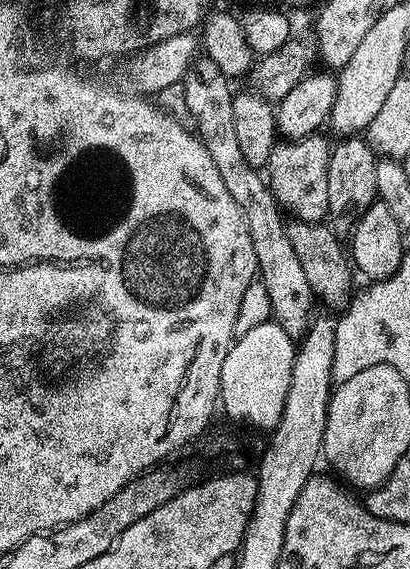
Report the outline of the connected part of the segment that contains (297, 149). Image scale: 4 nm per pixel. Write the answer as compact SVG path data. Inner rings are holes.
M317 134L297 140L281 139L274 146L274 150L270 150L270 158L266 165L268 186L281 209L289 217L311 224L323 221L328 216L330 202L330 190L326 186L330 144L322 137L323 135Z

